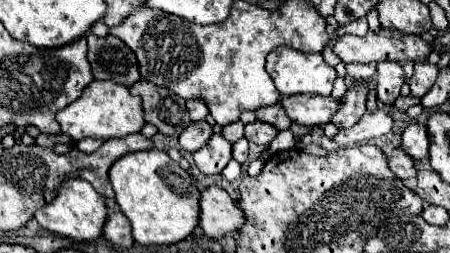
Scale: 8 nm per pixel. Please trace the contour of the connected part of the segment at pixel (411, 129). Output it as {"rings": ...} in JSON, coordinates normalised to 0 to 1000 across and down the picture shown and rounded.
{"rings":[[[913,490],[896,522],[891,585],[927,640],[953,609],[953,530],[949,506],[936,490]]]}

